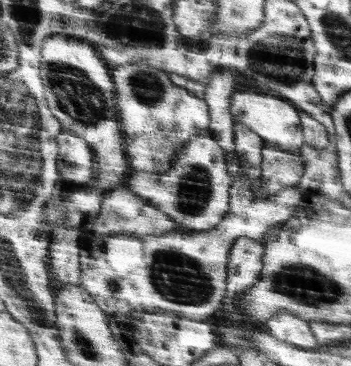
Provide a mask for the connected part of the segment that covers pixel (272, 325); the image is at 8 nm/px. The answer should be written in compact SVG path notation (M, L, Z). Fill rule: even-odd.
M282 310L267 324L269 331L285 342L303 346L303 348L319 348L319 340L311 330L311 322L303 320L292 310Z

